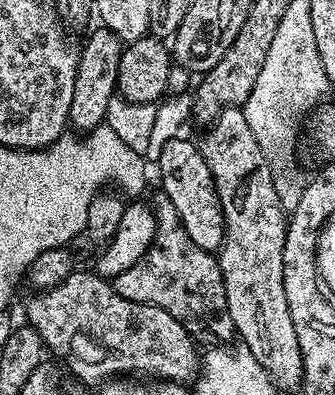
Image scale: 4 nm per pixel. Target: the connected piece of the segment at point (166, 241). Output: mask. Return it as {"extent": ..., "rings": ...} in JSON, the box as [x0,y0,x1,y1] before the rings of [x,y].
{"extent":[113,191,236,343],"rings":[[[162,191],[156,192],[153,208],[155,211],[153,243],[149,251],[145,251],[145,255],[141,255],[141,259],[137,259],[133,267],[129,267],[129,271],[121,271],[121,275],[113,278],[117,295],[133,303],[156,305],[161,307],[161,311],[169,311],[169,315],[173,315],[173,319],[177,319],[177,323],[184,325],[200,342],[211,341],[214,337],[219,343],[230,342],[227,340],[230,337],[234,338],[236,332],[233,319],[229,319],[229,303],[225,303],[225,283],[216,254],[205,252],[201,247],[197,247],[197,243],[193,243],[193,239],[189,239],[189,231],[185,231],[181,215],[177,215],[177,207],[173,207],[173,203]]]}

